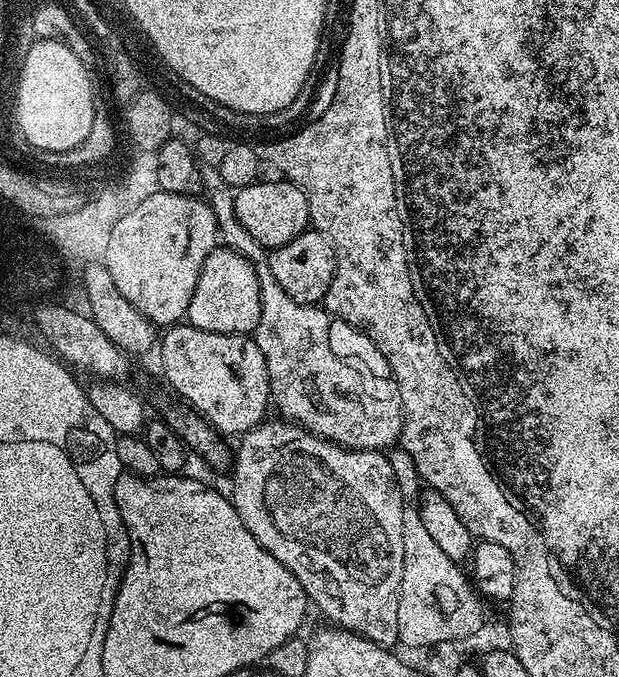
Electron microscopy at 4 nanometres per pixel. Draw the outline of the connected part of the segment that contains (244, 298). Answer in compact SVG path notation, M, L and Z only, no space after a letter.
M223 246L206 258L188 303L187 323L211 332L248 334L260 317L260 283L254 266L245 256Z

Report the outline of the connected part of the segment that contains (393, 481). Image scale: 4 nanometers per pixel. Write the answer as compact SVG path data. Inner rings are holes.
M283 418L269 419L267 422L260 424L257 428L251 428L249 432L243 433L239 437L238 443L234 448L234 467L232 472L232 492L230 491L230 499L234 510L238 510L238 518L242 518L242 522L246 526L246 530L250 530L250 534L254 534L254 538L264 547L270 554L274 554L274 558L278 558L278 562L282 562L282 566L286 566L286 570L290 570L290 574L294 574L294 578L298 578L298 582L302 586L302 590L308 595L309 601L313 605L320 607L320 612L325 616L325 621L331 622L333 625L345 628L348 632L357 632L359 636L364 636L367 640L373 640L376 644L380 644L383 648L392 650L400 644L400 635L398 634L398 598L400 597L400 587L402 586L402 566L404 565L404 551L402 550L402 522L404 521L404 510L406 507L405 497L400 494L400 486L397 481L394 470L390 466L387 455L383 451L379 452L357 452L354 448L343 448L340 444L333 444L331 440L323 440L321 436L316 436L312 432L301 428L299 424L291 423Z

